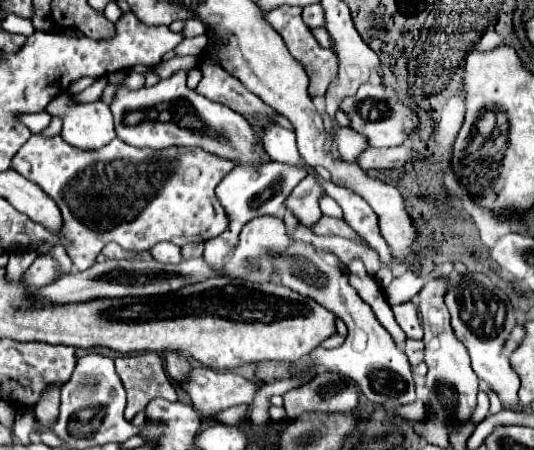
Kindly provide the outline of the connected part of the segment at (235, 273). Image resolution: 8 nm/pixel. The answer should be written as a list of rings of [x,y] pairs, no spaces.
[[[258,216],[250,220],[242,232],[240,232],[240,242],[234,248],[230,260],[222,268],[222,276],[228,276],[232,280],[244,280],[244,282],[256,282],[256,284],[266,284],[274,282],[278,284],[280,280],[276,278],[276,268],[272,264],[272,256],[280,256],[290,244],[286,226],[280,218],[276,216]]]

